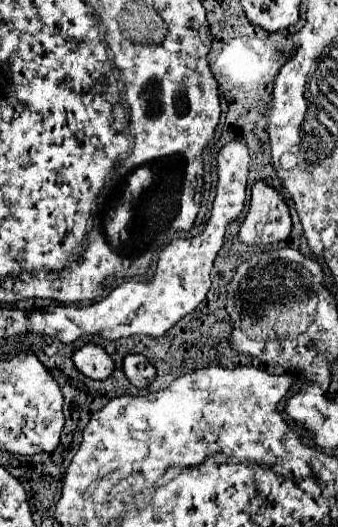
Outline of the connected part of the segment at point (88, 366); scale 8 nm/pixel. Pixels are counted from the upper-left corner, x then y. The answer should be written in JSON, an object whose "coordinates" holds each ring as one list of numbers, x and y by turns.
{"coordinates":[[86,343,74,351,72,361,80,373,90,379,106,379,114,371,112,357,104,351,104,347,96,343]]}

